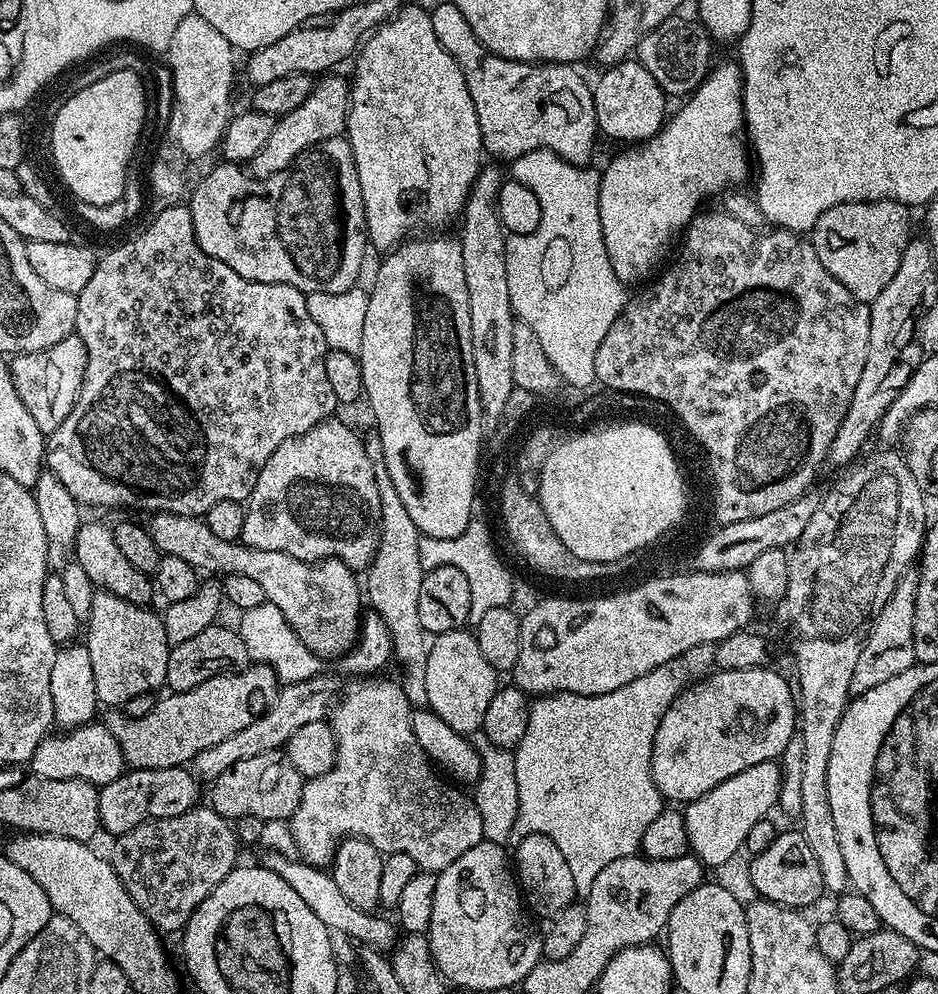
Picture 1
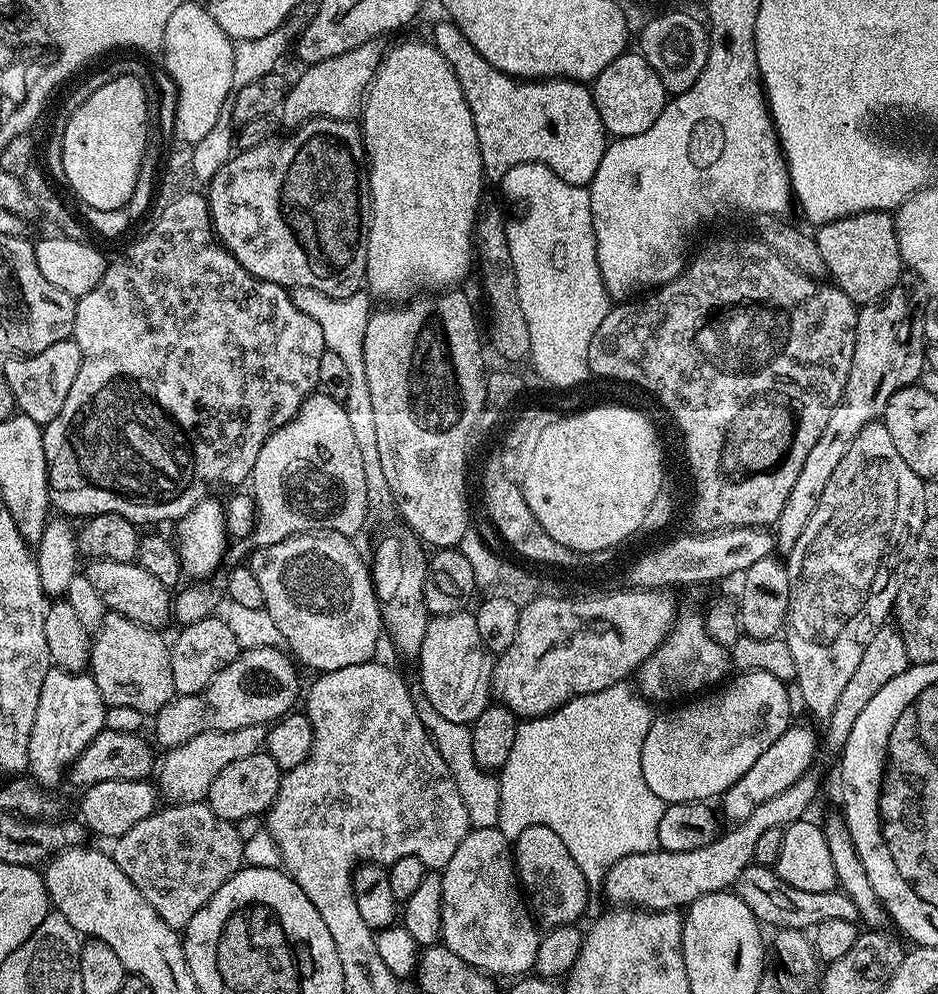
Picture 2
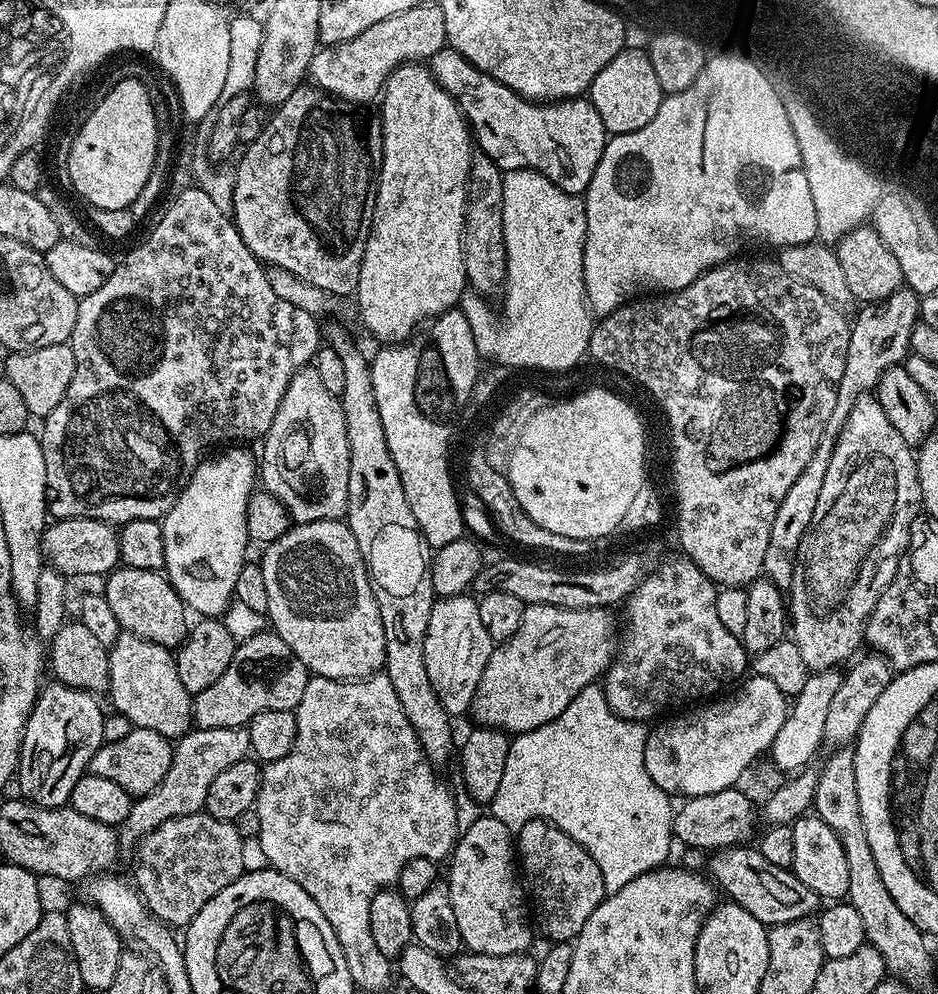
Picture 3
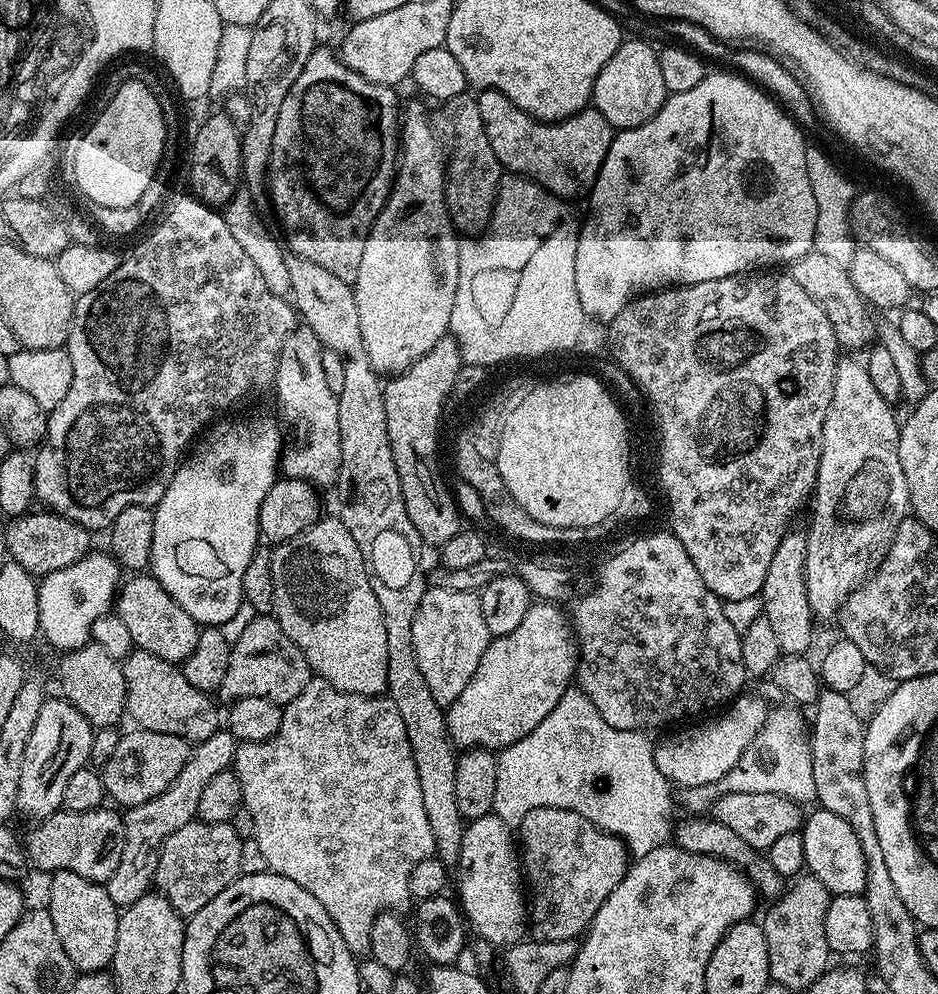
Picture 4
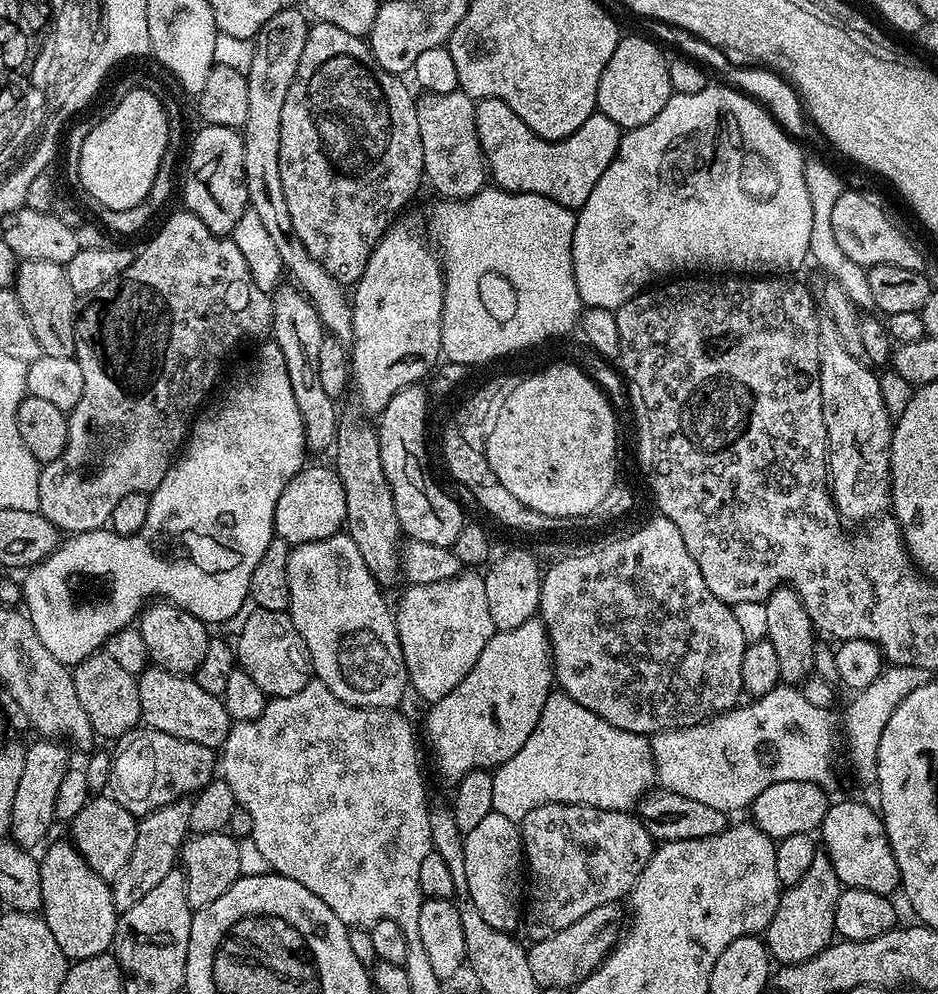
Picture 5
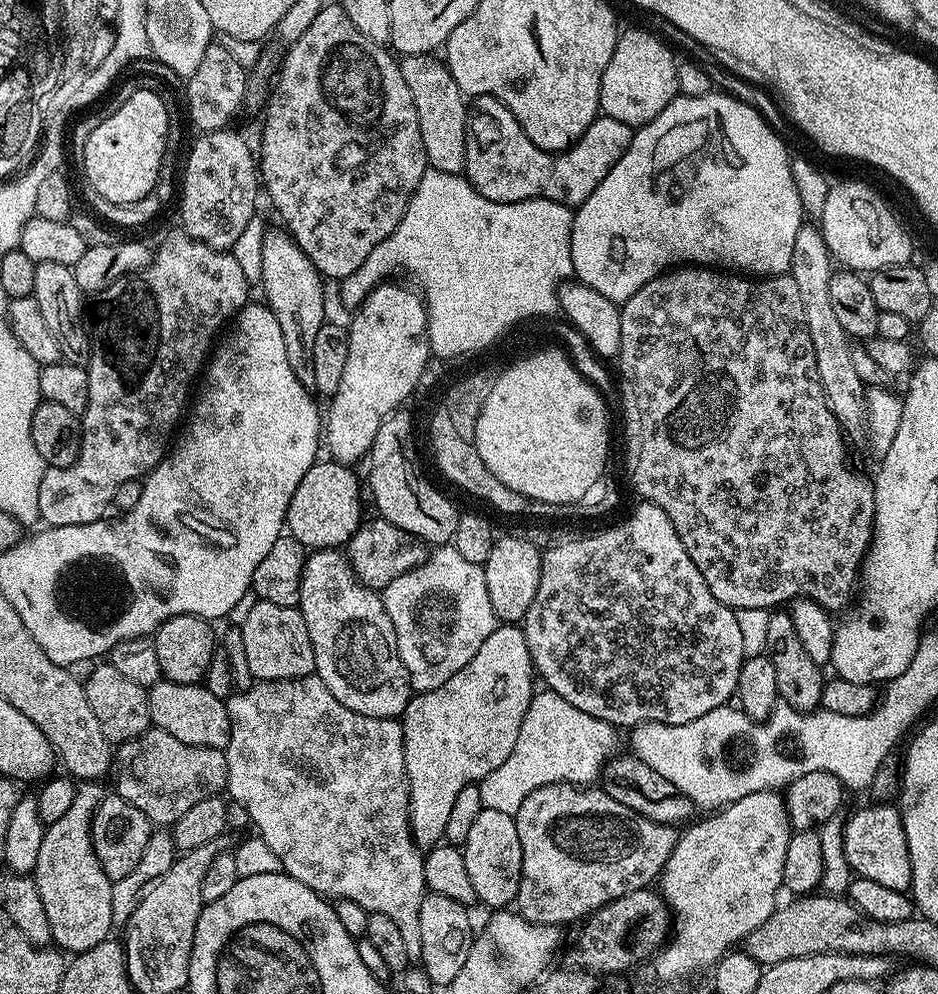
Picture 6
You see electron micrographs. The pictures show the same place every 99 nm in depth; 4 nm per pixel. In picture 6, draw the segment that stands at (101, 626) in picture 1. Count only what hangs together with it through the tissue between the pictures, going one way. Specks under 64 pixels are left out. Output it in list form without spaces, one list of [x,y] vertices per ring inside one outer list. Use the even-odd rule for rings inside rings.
[[[162,678],[153,688],[148,689],[148,705],[152,724],[166,730],[166,734],[174,734],[178,742],[186,742],[190,746],[227,749],[232,729],[227,703],[214,698],[214,694],[210,694],[203,683],[179,684]]]

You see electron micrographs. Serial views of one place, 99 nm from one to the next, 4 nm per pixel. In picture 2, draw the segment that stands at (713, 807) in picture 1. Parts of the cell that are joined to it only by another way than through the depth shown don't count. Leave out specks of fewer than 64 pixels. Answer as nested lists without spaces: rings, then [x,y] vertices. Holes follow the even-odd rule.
[[[793,723],[783,732],[777,742],[759,755],[750,770],[727,789],[720,798],[725,816],[737,824],[744,821],[762,803],[780,794],[787,787],[792,786],[798,778],[811,771],[816,756],[816,736],[813,730],[804,725]]]

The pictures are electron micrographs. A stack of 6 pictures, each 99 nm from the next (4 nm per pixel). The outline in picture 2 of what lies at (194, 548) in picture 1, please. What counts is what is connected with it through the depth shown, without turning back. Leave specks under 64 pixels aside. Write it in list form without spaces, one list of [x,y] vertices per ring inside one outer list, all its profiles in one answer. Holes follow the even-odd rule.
[[[303,532],[302,535],[291,536],[265,548],[256,548],[250,560],[254,578],[258,578],[258,586],[262,586],[263,608],[274,618],[287,651],[301,665],[304,663],[306,667],[313,668],[316,674],[342,670],[342,666],[369,663],[375,657],[372,655],[380,644],[380,636],[382,640],[380,603],[372,585],[369,561],[365,557],[363,560],[356,548],[349,552],[332,552],[345,544],[348,544],[345,536]]]

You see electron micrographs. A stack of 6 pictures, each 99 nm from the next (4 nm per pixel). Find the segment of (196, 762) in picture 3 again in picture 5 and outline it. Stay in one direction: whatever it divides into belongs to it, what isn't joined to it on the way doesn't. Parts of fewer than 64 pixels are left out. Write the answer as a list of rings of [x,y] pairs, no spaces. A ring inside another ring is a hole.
[[[183,799],[139,817],[130,862],[126,862],[126,866],[122,866],[119,874],[110,881],[117,913],[130,910],[134,902],[142,902],[142,897],[149,890],[154,890],[154,886],[158,886],[158,882],[162,882],[162,878],[166,878],[166,874],[170,874],[177,867],[176,848],[182,847],[184,836],[189,835],[189,814],[190,803],[187,799]]]

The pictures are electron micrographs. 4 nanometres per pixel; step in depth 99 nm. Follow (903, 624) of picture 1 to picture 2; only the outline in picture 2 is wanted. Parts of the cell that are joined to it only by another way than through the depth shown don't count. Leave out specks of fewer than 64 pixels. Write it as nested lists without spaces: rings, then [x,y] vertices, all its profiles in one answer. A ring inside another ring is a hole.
[[[885,626],[876,631],[874,638],[862,654],[862,662],[858,662],[850,682],[846,682],[846,687],[838,698],[838,706],[834,706],[834,714],[826,722],[828,748],[833,754],[839,753],[846,746],[850,738],[850,730],[854,730],[854,722],[858,722],[858,714],[866,710],[870,698],[874,698],[874,694],[878,694],[878,690],[882,690],[882,686],[886,686],[890,678],[898,678],[898,674],[905,672],[909,666],[906,642],[902,638],[899,627]]]

